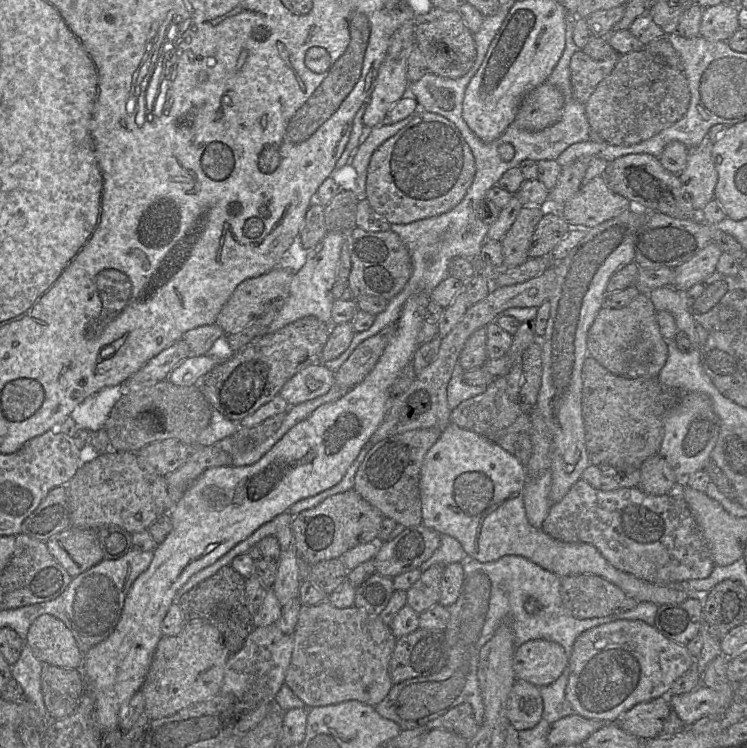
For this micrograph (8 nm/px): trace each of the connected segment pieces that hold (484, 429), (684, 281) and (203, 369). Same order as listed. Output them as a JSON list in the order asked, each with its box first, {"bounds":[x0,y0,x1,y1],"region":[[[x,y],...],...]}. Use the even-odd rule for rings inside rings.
[{"bounds":[451,376,532,466],"region":[[[499,376],[487,386],[484,393],[461,402],[451,411],[451,423],[472,431],[516,457],[524,466],[532,454],[531,421],[529,413],[521,410],[519,405],[509,399],[505,376]]]},{"bounds":[673,242,723,291],"region":[[[710,242],[687,262],[674,268],[673,287],[687,291],[693,285],[704,281],[716,271],[716,265],[723,251]]]},{"bounds":[167,355,218,386],"region":[[[208,355],[189,356],[174,367],[167,379],[179,386],[198,385],[202,377],[218,364]]]}]

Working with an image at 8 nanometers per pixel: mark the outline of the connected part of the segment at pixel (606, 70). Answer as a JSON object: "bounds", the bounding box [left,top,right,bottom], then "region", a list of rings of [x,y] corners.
{"bounds":[570,49,620,105],"region":[[[583,49],[576,51],[570,62],[573,99],[585,105],[598,84],[615,68],[620,56],[613,52],[602,60],[594,60]]]}

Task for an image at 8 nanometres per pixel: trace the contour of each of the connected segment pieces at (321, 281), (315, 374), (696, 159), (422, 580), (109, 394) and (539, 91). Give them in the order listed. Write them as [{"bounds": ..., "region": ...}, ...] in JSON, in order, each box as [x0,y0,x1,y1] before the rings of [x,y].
[{"bounds":[265,232,346,335],"region":[[[327,232],[326,236],[318,243],[314,248],[308,251],[306,262],[304,266],[294,274],[293,280],[290,286],[290,294],[284,305],[277,312],[273,322],[265,329],[265,335],[276,332],[277,330],[285,327],[286,325],[295,322],[301,318],[307,316],[314,316],[320,321],[328,325],[333,326],[332,322],[332,307],[335,300],[340,300],[340,297],[335,299],[332,295],[332,288],[337,281],[338,268],[340,263],[340,255],[342,245],[346,240],[346,234],[342,232]]]},{"bounds":[279,363,334,408],"region":[[[323,363],[314,364],[294,375],[283,386],[279,395],[290,408],[325,395],[334,384],[334,373]]]},{"bounds":[678,142,717,213],"region":[[[709,142],[689,148],[686,166],[678,177],[693,207],[701,213],[706,204],[714,199],[717,183],[717,171]]]},{"bounds":[406,564,446,614],"region":[[[436,564],[422,572],[421,577],[406,591],[406,602],[420,614],[439,602],[441,580],[446,565]]]},{"bounds":[70,385,126,432],"region":[[[125,385],[106,387],[87,397],[70,414],[80,429],[96,432],[103,429],[113,406],[126,392]]]},{"bounds":[512,82,563,131],"region":[[[545,82],[523,98],[512,125],[528,131],[543,130],[559,121],[563,106],[562,93]]]}]

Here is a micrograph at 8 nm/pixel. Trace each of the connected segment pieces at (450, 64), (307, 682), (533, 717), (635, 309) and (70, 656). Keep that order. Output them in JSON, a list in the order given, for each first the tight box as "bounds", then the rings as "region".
[{"bounds":[415,7,476,78],"region":[[[434,7],[428,13],[416,16],[415,44],[422,51],[429,72],[446,78],[464,76],[476,59],[474,34],[466,26],[458,10],[445,11]]]},{"bounds":[284,600,396,708],"region":[[[327,600],[316,605],[302,604],[284,683],[307,708],[349,700],[374,707],[393,685],[388,667],[396,640],[390,625],[362,608],[338,608]]]},{"bounds":[507,679,543,731],"region":[[[515,679],[507,704],[508,723],[517,731],[534,727],[541,719],[543,701],[540,689],[521,679]]]},{"bounds":[587,293,667,378],"region":[[[639,293],[623,308],[603,306],[587,335],[588,355],[612,374],[628,378],[657,378],[667,356],[667,340],[660,333],[656,309],[648,294]]]},{"bounds":[25,614,84,670],"region":[[[43,614],[34,620],[25,645],[43,665],[82,670],[84,655],[79,651],[72,632],[52,615]]]}]

